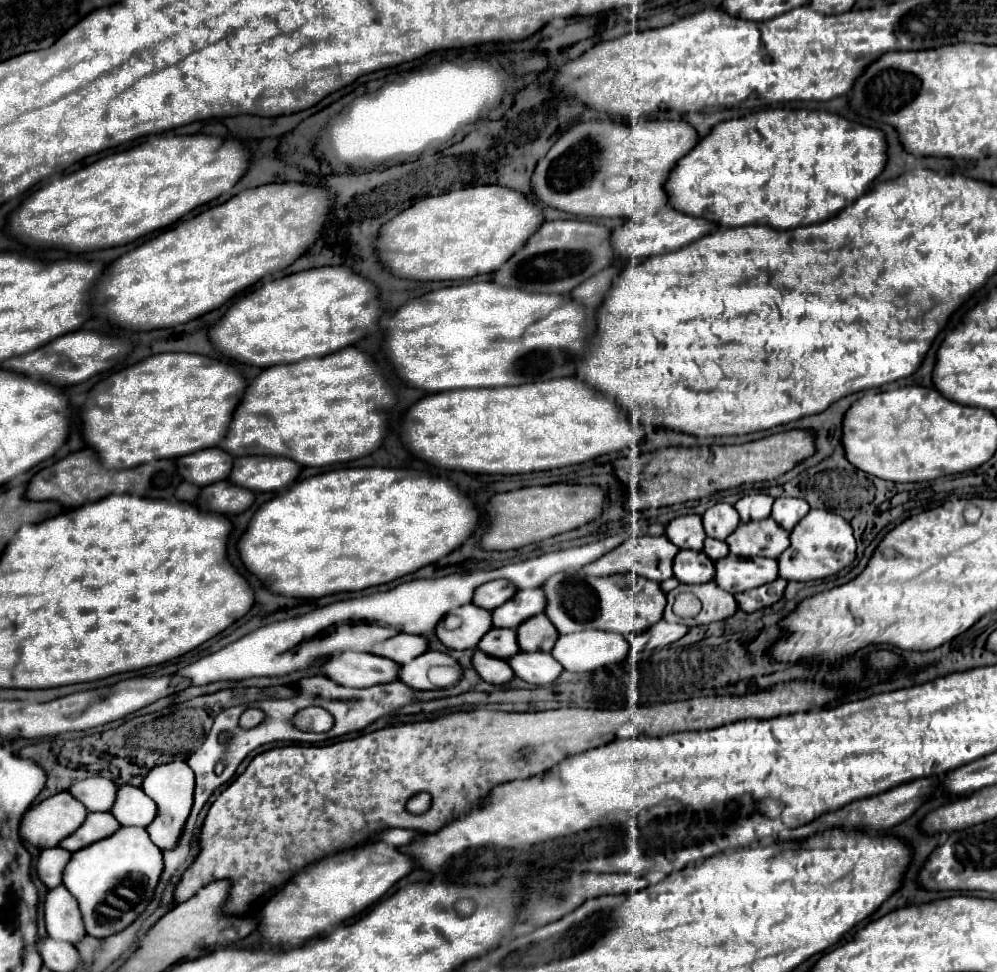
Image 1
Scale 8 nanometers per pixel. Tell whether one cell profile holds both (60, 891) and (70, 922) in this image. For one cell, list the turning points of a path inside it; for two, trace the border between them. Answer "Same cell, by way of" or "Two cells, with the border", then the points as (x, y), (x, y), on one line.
Same cell, by way of (65, 923)

